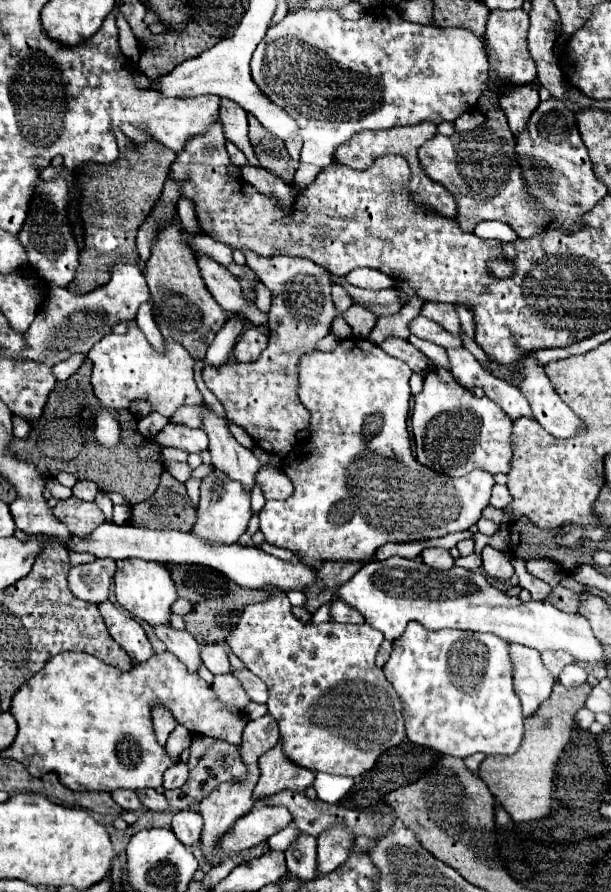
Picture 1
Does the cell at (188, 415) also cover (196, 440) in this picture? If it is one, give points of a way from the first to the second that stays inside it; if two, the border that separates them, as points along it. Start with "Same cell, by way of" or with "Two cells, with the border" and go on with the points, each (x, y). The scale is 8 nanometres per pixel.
Two cells, with the border (170, 422), (172, 424), (181, 424), (187, 426), (188, 428), (201, 429)

